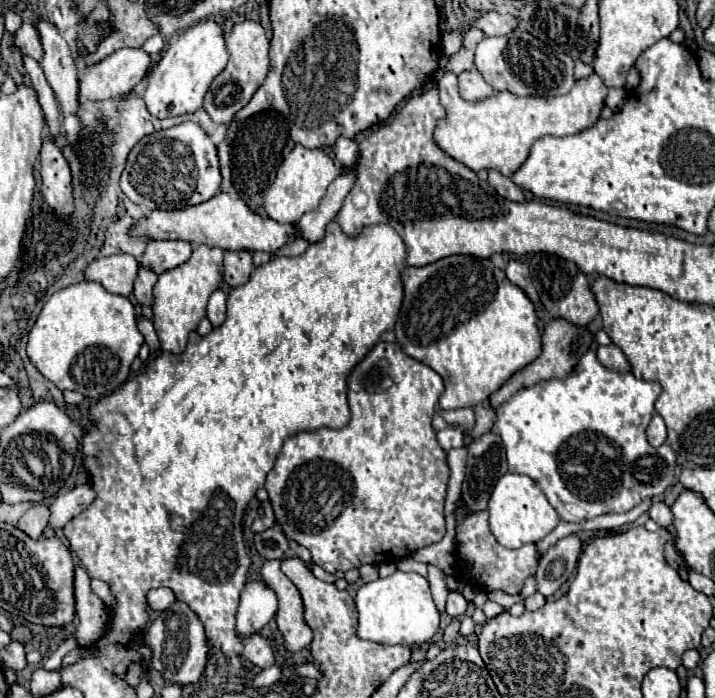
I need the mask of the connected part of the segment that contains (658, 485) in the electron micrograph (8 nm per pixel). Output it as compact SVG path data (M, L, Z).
M588 351L568 377L546 379L532 387L524 387L502 403L496 409L492 433L502 437L508 471L532 477L564 521L580 523L606 513L626 513L646 497L658 497L668 485L674 485L676 455L672 447L664 443L654 449L646 439L646 427L660 393L660 383L606 369L596 359L596 353Z

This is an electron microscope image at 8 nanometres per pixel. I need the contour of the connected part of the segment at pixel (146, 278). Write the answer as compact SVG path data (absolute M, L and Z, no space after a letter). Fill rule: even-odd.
M140 267L138 277L136 277L136 283L134 283L134 295L136 295L136 299L138 299L140 305L152 307L152 303L154 303L152 289L154 289L156 281L158 281L158 275L156 273L152 273L150 269L142 269Z

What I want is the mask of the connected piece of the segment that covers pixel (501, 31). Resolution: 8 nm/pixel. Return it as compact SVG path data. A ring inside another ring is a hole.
M488 11L480 19L476 19L472 25L482 29L488 37L508 35L510 31L514 31L518 27L518 17L516 15L500 15L496 11Z

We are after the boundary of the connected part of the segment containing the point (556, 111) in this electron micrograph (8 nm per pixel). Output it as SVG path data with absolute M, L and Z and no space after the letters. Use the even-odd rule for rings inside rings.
M454 73L440 79L440 103L446 107L446 119L436 127L436 143L456 161L472 171L496 169L504 175L514 175L528 159L536 139L546 135L574 135L590 129L600 119L608 87L600 75L578 79L570 93L558 97L518 97L510 91L494 93L482 101L470 103L458 95Z

